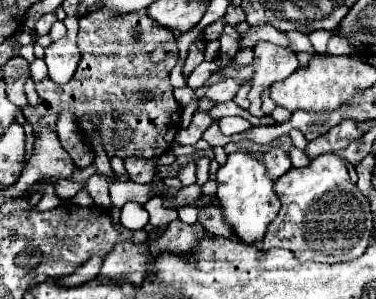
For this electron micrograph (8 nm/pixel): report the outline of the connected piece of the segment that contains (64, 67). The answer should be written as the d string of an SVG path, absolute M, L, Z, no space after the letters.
M67 17L65 21L67 35L55 43L51 43L45 49L43 61L49 67L49 75L55 83L67 83L81 59L79 47L77 47L77 31L79 31L79 17Z

